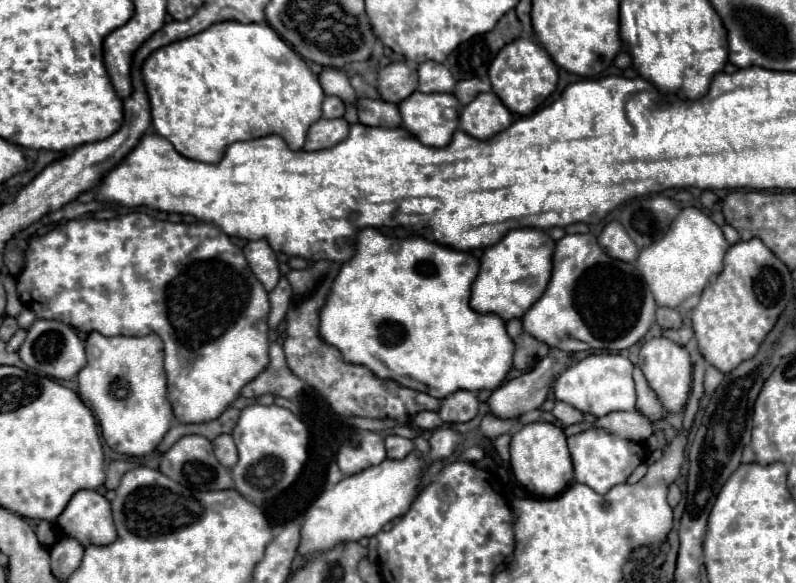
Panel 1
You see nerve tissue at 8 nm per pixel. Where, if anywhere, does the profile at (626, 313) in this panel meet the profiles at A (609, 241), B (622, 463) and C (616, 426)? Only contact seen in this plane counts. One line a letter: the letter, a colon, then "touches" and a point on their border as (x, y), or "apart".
A: touches (609, 255)
B: apart
C: apart

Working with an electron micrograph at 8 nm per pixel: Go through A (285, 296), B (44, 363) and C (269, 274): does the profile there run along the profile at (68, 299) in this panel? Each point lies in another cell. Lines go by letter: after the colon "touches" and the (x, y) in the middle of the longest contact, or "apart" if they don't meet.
A: touches (269, 311)
B: touches (61, 322)
C: touches (253, 272)

